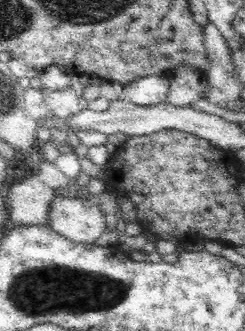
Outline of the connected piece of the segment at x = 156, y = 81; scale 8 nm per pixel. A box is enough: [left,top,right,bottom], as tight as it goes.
[122,75,168,105]

